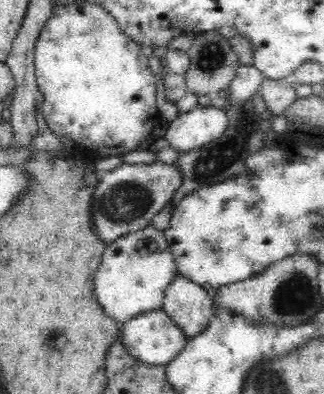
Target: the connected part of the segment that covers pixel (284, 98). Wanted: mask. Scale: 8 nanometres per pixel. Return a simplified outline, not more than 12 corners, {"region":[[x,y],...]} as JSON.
{"region":[[264,78],[259,92],[274,116],[298,97],[293,80]]}

